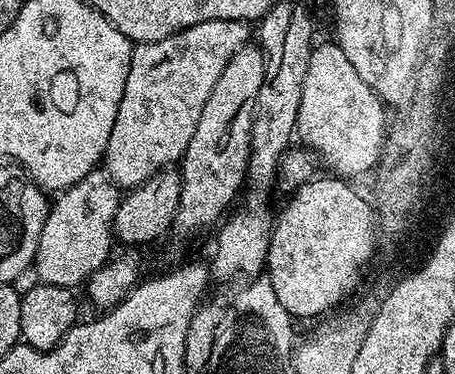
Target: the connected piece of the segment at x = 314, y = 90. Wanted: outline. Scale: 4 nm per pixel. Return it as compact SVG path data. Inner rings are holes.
M333 41L315 45L312 56L308 60L308 76L304 76L304 96L300 96L300 108L298 109L297 137L302 138L301 145L307 150L314 151L319 159L322 158L331 166L337 177L354 180L357 174L365 170L373 171L382 156L382 146L385 144L386 126L388 114L384 109L384 103L360 75L356 68L344 56L344 52Z

